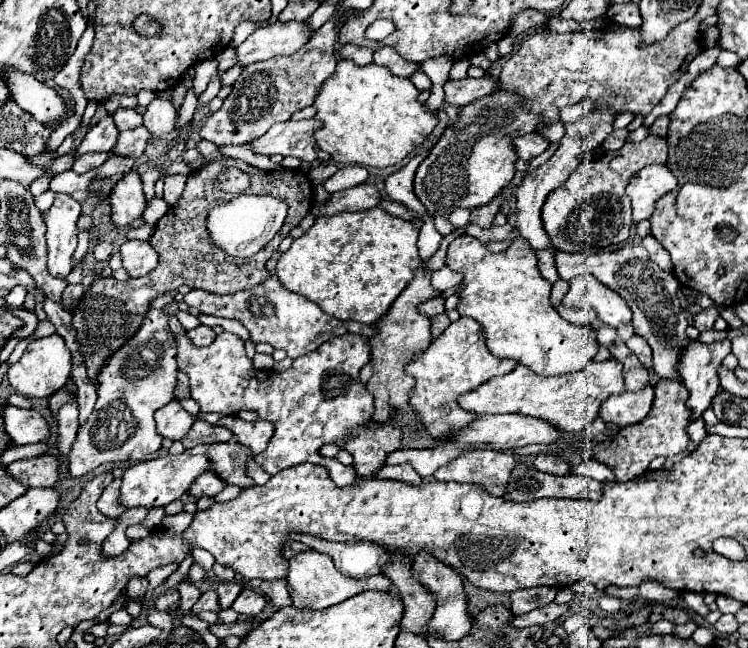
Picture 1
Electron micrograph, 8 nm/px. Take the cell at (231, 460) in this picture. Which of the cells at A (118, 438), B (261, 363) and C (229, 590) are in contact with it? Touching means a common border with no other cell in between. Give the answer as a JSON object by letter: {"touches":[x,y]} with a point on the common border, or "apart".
{"A":"apart","B":"apart","C":"apart"}

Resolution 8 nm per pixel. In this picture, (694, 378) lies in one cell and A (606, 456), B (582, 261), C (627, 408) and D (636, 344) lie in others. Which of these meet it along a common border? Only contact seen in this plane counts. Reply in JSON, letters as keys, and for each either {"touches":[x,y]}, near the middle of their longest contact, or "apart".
{"A":{"touches":[687,398]},"B":{"touches":[678,359]},"C":"apart","D":"apart"}

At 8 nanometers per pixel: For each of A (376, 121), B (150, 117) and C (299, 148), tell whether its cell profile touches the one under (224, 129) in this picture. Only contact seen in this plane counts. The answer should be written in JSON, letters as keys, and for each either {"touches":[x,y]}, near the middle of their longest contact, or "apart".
{"A":{"touches":[323,82]},"B":"apart","C":{"touches":[267,130]}}

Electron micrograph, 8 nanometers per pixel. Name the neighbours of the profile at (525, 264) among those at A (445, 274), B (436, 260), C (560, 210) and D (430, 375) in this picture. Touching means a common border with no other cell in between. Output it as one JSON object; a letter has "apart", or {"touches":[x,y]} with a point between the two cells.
{"A":{"touches":[457,272]},"B":{"touches":[449,245]},"C":"apart","D":{"touches":[485,342]}}

